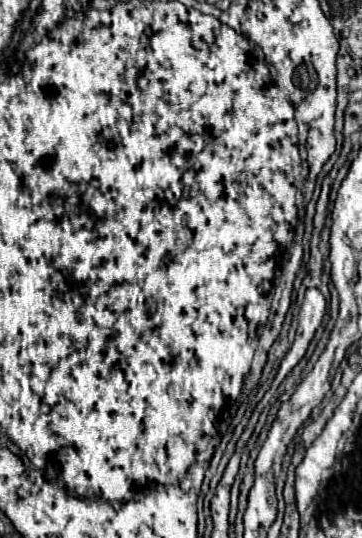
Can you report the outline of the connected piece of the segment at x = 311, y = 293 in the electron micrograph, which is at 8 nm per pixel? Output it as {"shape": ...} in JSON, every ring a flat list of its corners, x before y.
{"shape":[[309,288,305,292,305,300,301,304,301,310,299,310,299,328,297,328,297,336,295,336,295,342,291,346,291,350,287,352,287,356,283,358,281,366,279,366,279,372,273,380,273,388,279,386,283,382,283,378,299,364,299,360,305,356,307,352,307,346,311,342,311,338,315,336,315,330,321,326,323,322,323,316,325,316,325,308,327,308,327,302,323,298,323,294,317,290,317,288]]}

